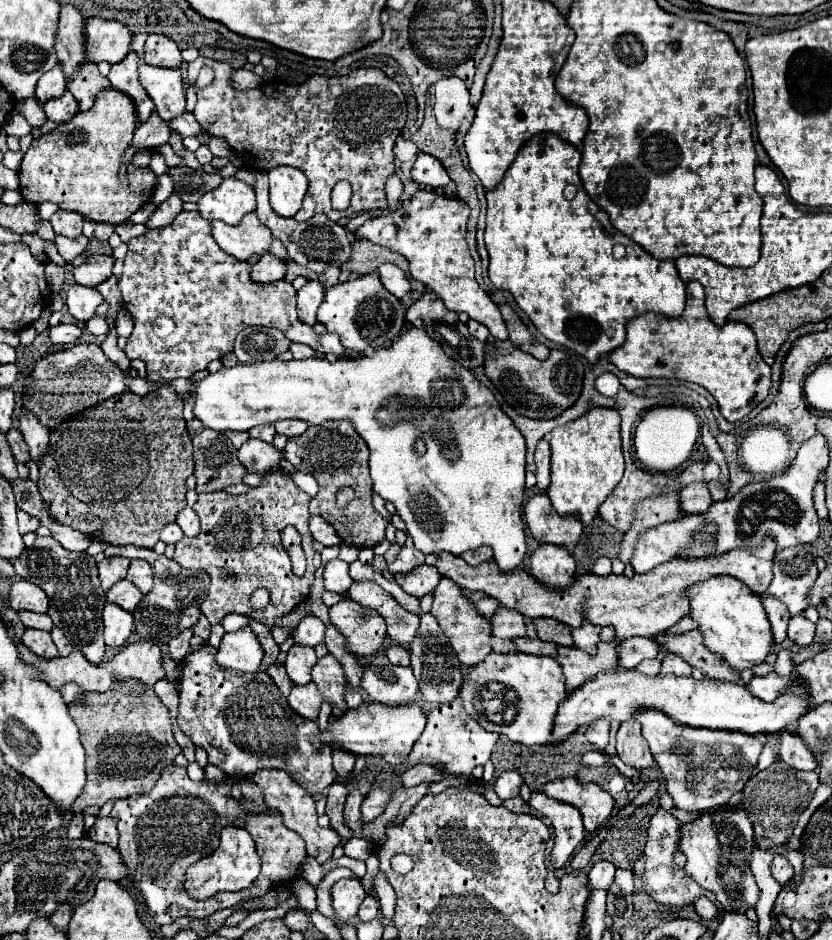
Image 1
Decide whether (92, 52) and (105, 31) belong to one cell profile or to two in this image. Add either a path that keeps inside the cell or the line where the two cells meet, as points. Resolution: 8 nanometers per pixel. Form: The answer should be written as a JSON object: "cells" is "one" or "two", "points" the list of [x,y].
{"cells":"one","points":[[97,41]]}

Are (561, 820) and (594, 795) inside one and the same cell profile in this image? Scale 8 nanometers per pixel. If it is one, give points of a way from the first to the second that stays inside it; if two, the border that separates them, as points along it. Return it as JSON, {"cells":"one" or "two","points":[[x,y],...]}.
{"cells":"two","points":[[542,790],[547,797],[576,807],[581,812],[587,835]]}

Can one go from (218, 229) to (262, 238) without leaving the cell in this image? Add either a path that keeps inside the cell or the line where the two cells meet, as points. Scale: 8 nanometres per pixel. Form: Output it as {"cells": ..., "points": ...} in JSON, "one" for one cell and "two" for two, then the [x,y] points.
{"cells":"one","points":[[226,239]]}

